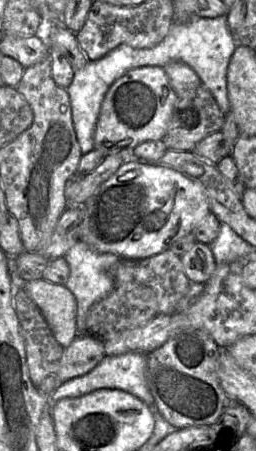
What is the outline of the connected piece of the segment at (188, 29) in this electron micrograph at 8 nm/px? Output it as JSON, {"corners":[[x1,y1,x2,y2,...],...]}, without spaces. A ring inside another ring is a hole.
{"corners":[[192,17,187,23,172,22,167,36,155,47,149,49,134,49,127,45,120,45,104,57,96,61,88,61,80,70,75,72,72,83,66,88,72,110,72,121,82,155,91,152,94,147,95,126,100,114,103,99,111,85,127,71,143,66,164,67,171,61,180,61,190,66,200,78,202,84,211,92,221,112,226,116,230,111,227,95,227,69,229,61,236,49,237,43,229,31,225,17,200,18]]}

